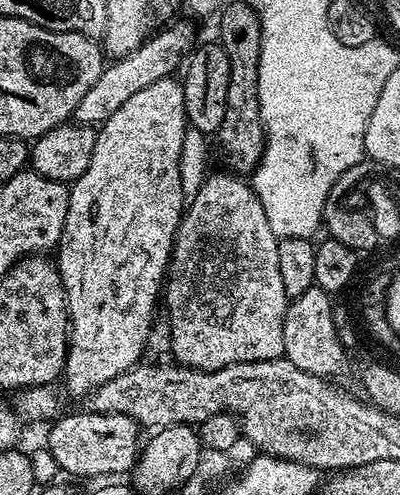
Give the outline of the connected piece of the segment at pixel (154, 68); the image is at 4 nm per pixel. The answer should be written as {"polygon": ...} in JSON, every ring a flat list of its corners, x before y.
{"polygon":[[177,20,167,23,163,32,155,31,136,50,110,62,114,64,107,63,100,78,96,78,92,90,88,90,84,98,80,98,80,106,76,106,73,119,83,126,101,126,108,118,112,118,112,114,116,114,116,110,120,110,120,106,124,106,124,102,128,102,128,98,144,90,144,86,152,86,152,82,160,82,166,76,174,76,177,68,179,71,183,67,184,61,196,47,194,28,189,24,191,21]]}

